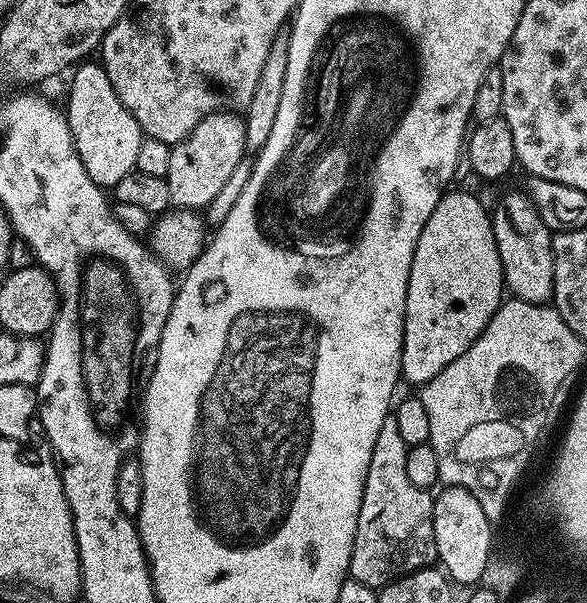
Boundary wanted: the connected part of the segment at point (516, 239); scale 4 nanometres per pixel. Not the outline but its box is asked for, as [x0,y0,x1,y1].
[491,191,553,304]

